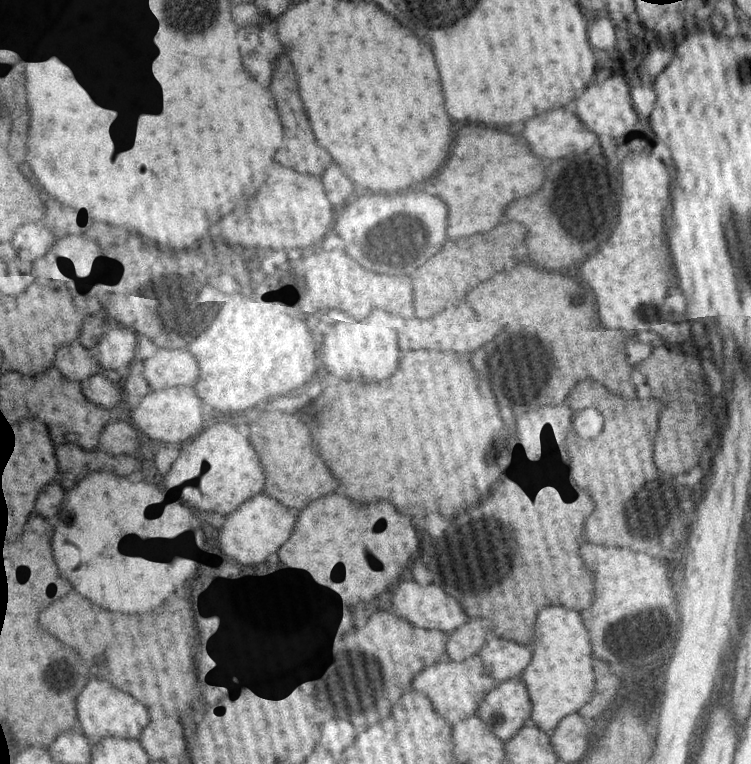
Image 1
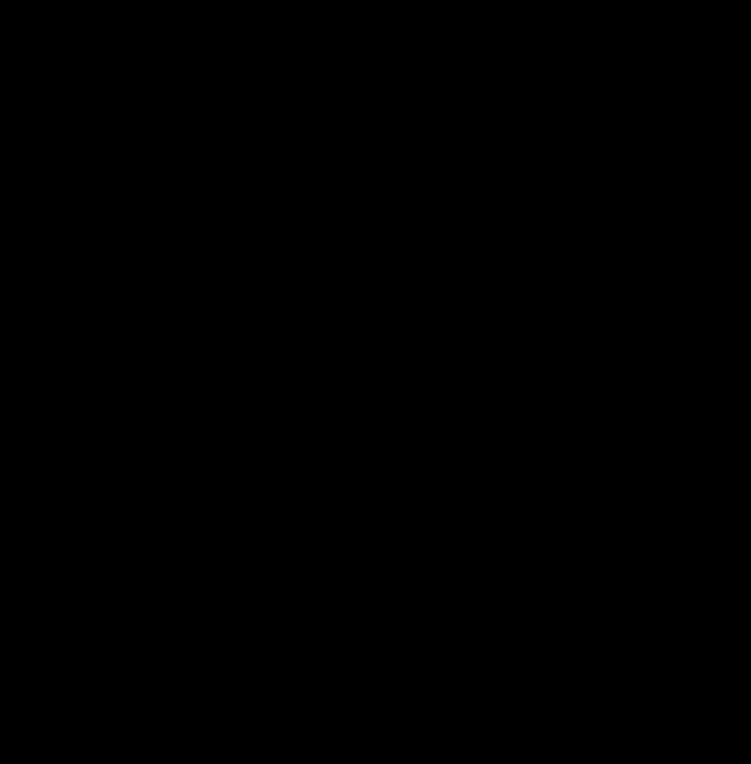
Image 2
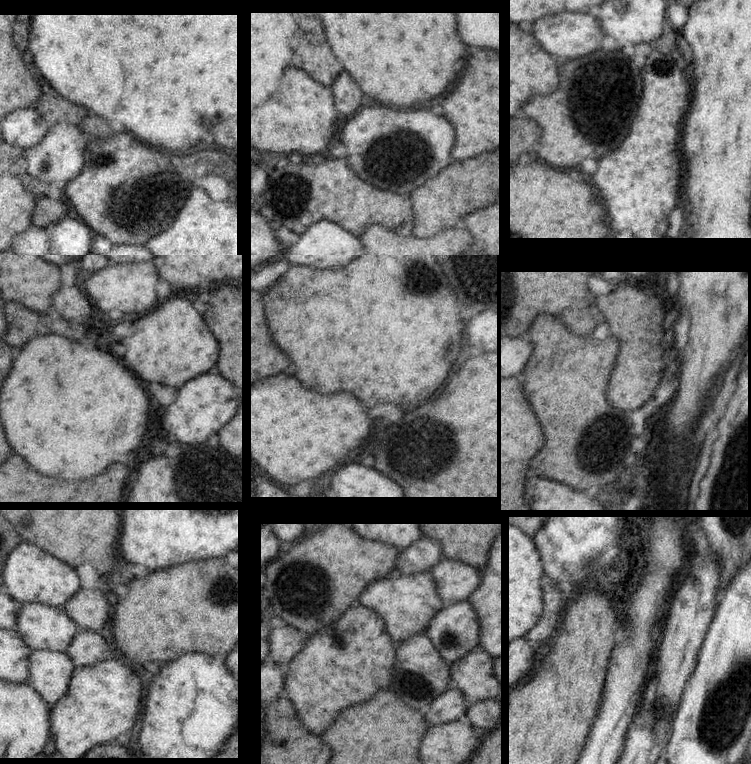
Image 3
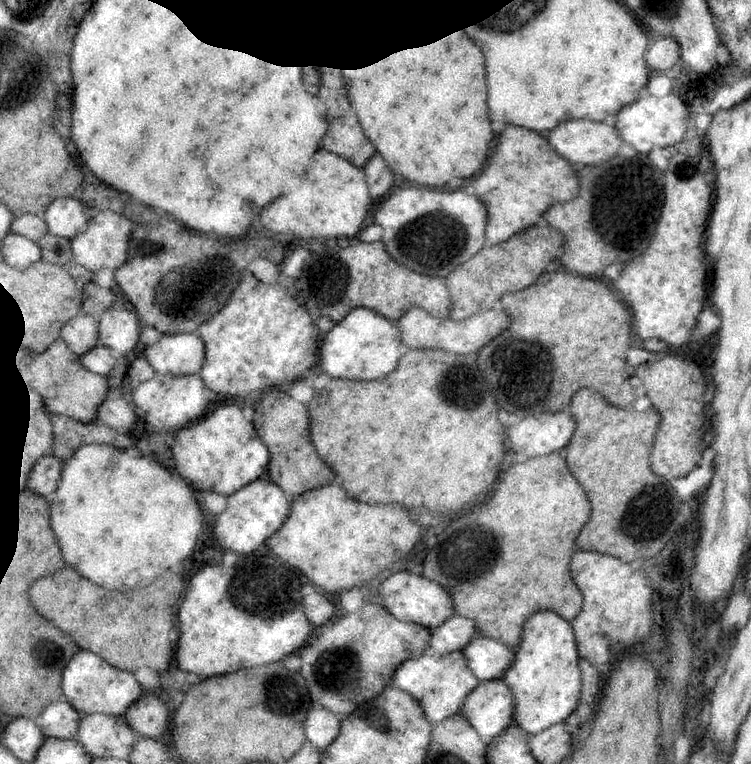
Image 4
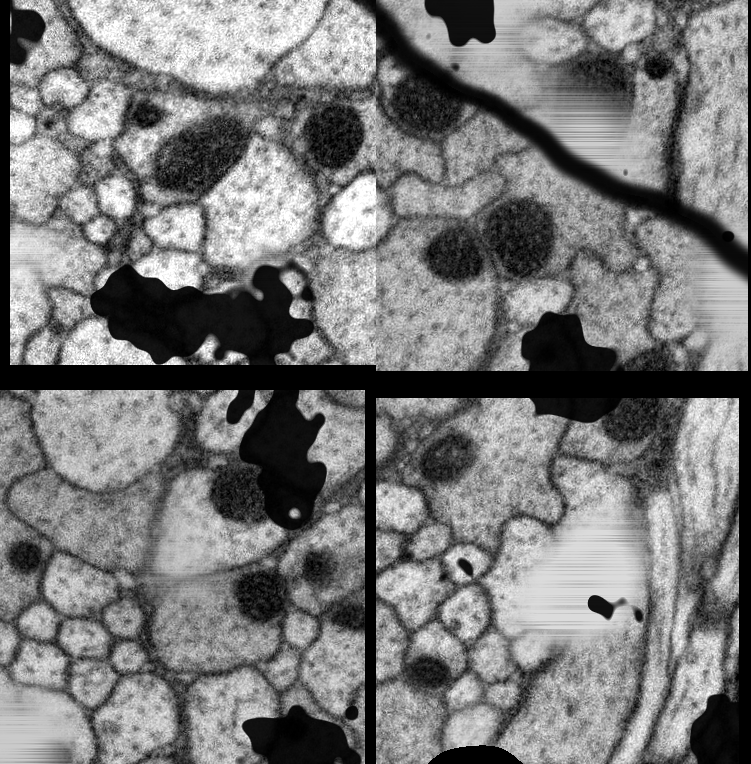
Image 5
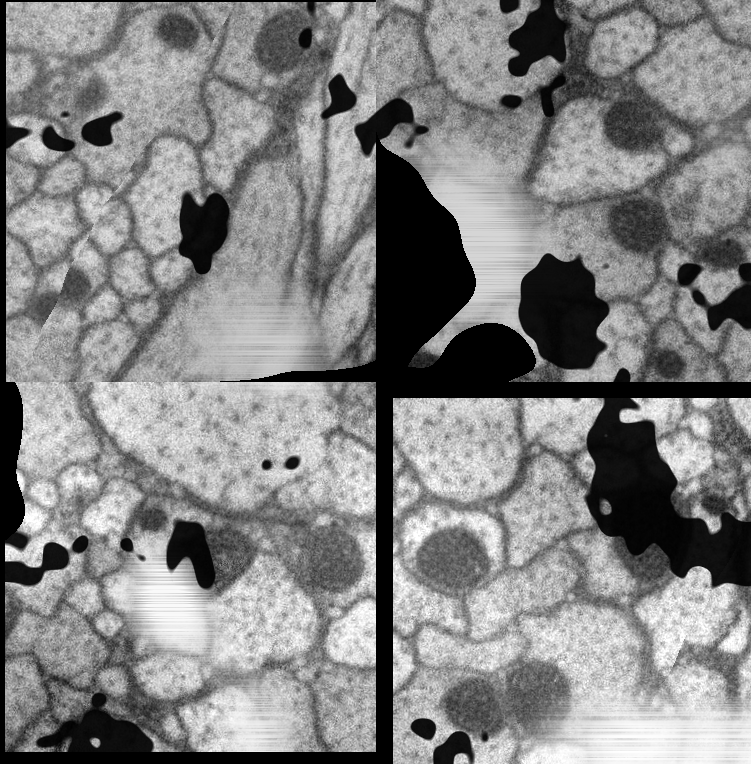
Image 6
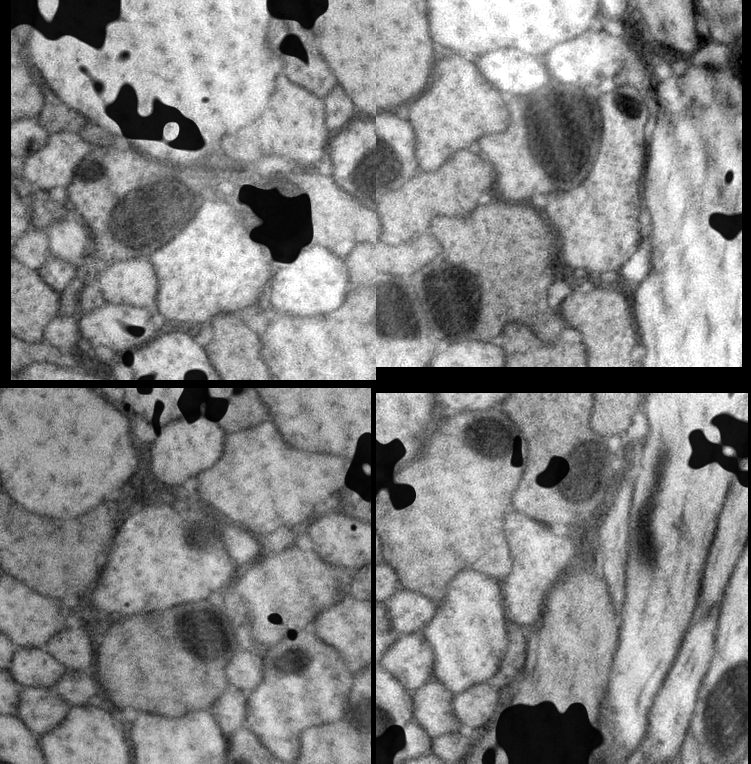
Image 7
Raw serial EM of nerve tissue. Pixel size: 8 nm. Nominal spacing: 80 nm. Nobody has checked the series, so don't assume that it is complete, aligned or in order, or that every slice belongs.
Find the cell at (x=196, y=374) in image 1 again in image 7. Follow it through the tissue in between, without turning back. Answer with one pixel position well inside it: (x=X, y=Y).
(x=136, y=283)

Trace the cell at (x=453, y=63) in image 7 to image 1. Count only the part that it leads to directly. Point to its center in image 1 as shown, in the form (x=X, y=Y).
(x=488, y=169)

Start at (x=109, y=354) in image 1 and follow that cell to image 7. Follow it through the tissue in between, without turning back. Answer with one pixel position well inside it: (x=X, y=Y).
(x=69, y=241)

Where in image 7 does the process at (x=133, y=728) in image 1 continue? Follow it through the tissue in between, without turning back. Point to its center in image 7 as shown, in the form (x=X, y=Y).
(x=30, y=619)

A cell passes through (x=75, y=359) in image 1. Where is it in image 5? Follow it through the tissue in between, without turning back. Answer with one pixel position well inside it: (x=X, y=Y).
(x=82, y=204)

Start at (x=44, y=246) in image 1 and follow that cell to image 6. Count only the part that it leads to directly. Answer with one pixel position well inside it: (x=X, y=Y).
(x=79, y=484)

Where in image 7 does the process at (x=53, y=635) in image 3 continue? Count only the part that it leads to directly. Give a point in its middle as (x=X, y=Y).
(x=35, y=668)

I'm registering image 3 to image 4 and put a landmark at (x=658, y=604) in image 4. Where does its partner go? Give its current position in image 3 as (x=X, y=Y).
(x=616, y=523)

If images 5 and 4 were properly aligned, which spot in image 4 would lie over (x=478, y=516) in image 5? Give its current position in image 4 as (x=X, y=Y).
(x=493, y=611)

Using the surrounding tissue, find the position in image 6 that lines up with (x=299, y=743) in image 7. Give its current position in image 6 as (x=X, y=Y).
(x=722, y=335)

